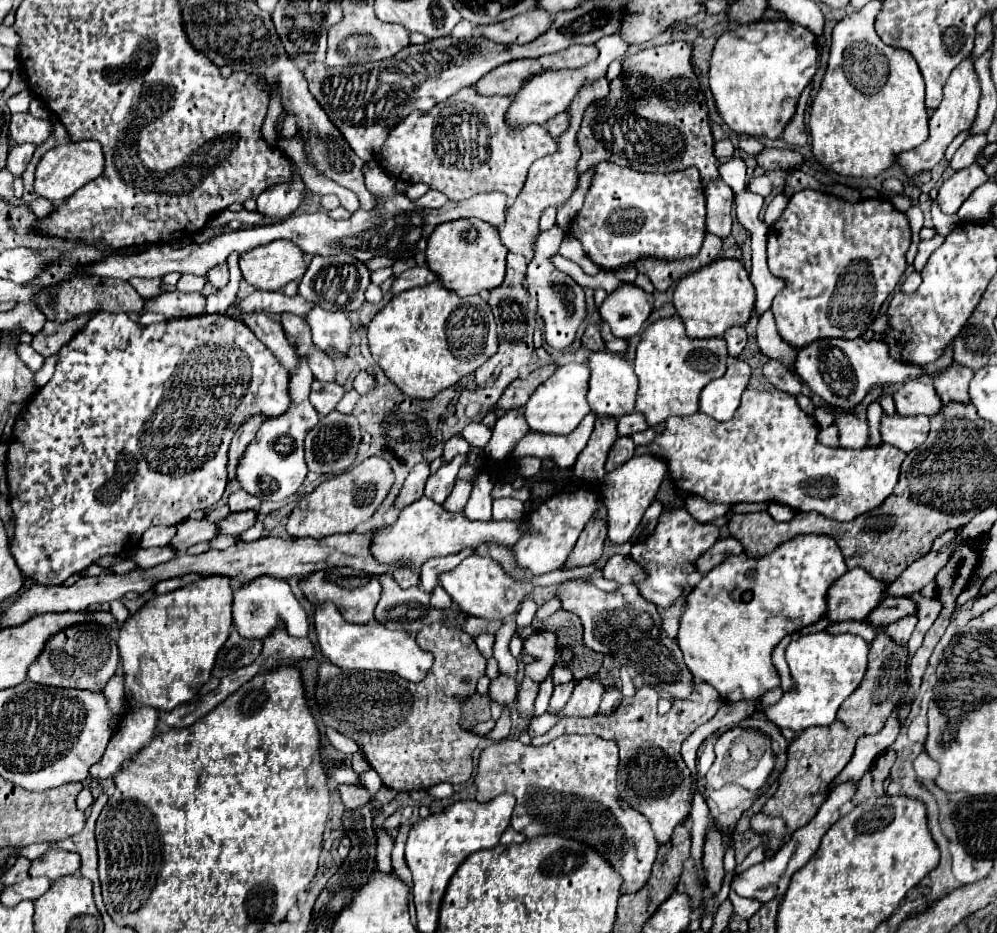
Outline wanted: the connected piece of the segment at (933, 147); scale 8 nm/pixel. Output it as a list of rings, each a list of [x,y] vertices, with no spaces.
[[[965,59],[949,75],[949,79],[947,79],[947,83],[943,87],[943,101],[939,103],[939,107],[929,117],[929,139],[923,145],[919,145],[917,149],[901,153],[901,157],[897,159],[897,167],[901,167],[905,171],[909,181],[913,181],[917,175],[921,175],[925,171],[931,171],[943,159],[943,153],[945,153],[947,145],[961,131],[967,131],[973,125],[979,95],[981,95],[981,89],[979,89],[979,81],[977,81],[977,75],[975,75],[975,69],[973,69],[973,61]]]

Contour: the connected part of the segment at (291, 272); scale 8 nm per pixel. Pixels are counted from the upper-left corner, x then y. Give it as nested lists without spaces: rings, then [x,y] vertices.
[[[291,241],[259,245],[239,257],[239,267],[247,283],[265,291],[279,291],[289,281],[301,279],[307,269],[301,249]]]

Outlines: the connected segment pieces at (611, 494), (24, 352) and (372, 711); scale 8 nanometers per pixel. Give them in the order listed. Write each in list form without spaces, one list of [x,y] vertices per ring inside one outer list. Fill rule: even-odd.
[[[641,455],[641,457],[631,457],[627,463],[605,475],[605,481],[601,485],[601,497],[607,507],[611,543],[627,543],[631,539],[643,513],[655,501],[655,495],[659,491],[665,473],[667,473],[667,465],[663,461],[649,455]]]
[[[19,343],[19,345],[15,347],[15,351],[32,372],[35,373],[43,367],[43,361],[45,361],[45,359],[43,359],[43,357],[41,357],[31,345]]]
[[[441,623],[429,625],[421,629],[415,637],[421,649],[433,653],[435,661],[423,681],[411,683],[401,681],[395,673],[369,673],[369,671],[347,671],[337,665],[325,661],[319,667],[319,683],[317,683],[317,699],[321,705],[321,719],[327,727],[335,727],[339,733],[351,737],[359,743],[363,755],[371,763],[371,767],[381,775],[383,785],[393,791],[413,791],[413,789],[429,789],[437,783],[463,783],[473,773],[473,751],[479,745],[481,737],[465,731],[459,721],[463,715],[463,705],[477,693],[477,681],[485,675],[485,657],[479,653],[471,635],[461,629],[451,629]]]

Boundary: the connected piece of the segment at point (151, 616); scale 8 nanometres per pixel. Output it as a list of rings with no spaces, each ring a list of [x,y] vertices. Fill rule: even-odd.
[[[209,575],[201,577],[199,581],[193,581],[193,585],[185,585],[183,589],[175,589],[165,595],[155,595],[137,613],[133,613],[119,629],[117,639],[125,671],[125,697],[131,707],[149,705],[161,711],[171,711],[177,705],[191,701],[203,687],[203,683],[207,683],[207,679],[211,677],[215,655],[229,637],[229,627],[233,621],[231,607],[231,579],[225,575]]]

